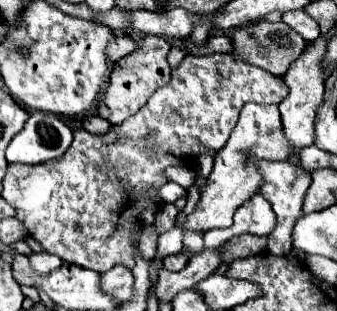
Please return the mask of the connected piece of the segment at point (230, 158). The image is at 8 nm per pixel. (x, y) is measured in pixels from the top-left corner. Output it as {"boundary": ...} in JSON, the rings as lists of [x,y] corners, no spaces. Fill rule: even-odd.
{"boundary":[[[249,103],[243,107],[239,121],[225,143],[223,149],[215,155],[215,165],[209,175],[209,181],[201,193],[201,199],[195,211],[187,217],[185,229],[193,231],[209,231],[215,227],[231,227],[233,213],[249,201],[255,193],[259,193],[259,169],[255,169],[255,161],[287,161],[293,153],[293,145],[287,141],[281,125],[281,115],[277,105],[257,105]]]}

